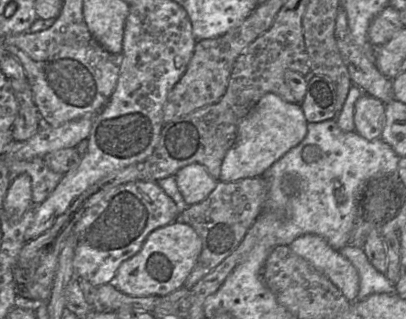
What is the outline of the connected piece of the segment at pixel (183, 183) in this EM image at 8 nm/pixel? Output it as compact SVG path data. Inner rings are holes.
M197 163L181 168L174 177L188 206L204 200L217 185L217 180L208 173L203 165Z

